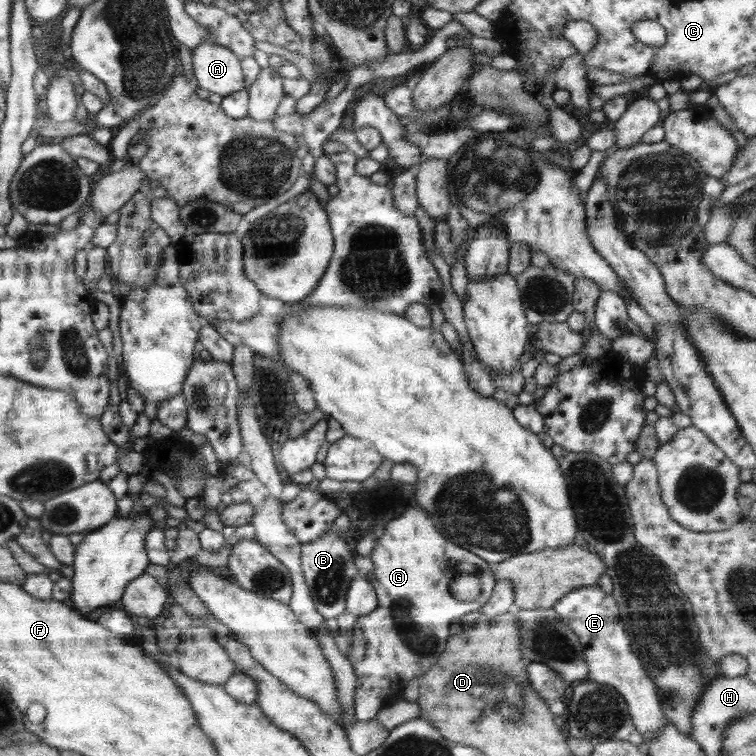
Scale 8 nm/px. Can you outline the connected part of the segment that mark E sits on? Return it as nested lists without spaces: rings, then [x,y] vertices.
[[[600,585],[583,586],[565,594],[553,606],[555,619],[568,626],[583,649],[588,668],[587,680],[610,686],[620,692],[629,707],[629,718],[642,735],[643,742],[658,735],[658,727],[666,725],[660,707],[657,684],[648,677],[638,656],[631,650],[631,642],[620,619],[616,599],[602,590]]]

